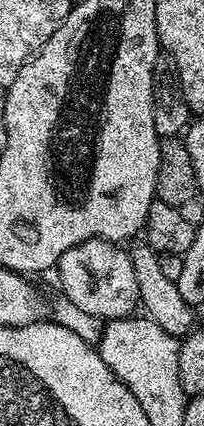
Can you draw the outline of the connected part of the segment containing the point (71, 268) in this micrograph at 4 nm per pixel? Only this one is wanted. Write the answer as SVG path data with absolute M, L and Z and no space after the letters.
M90 238L69 248L57 267L59 282L63 285L62 297L81 308L81 312L100 320L134 315L140 305L137 272L133 270L130 253L123 249L122 245L103 238Z

